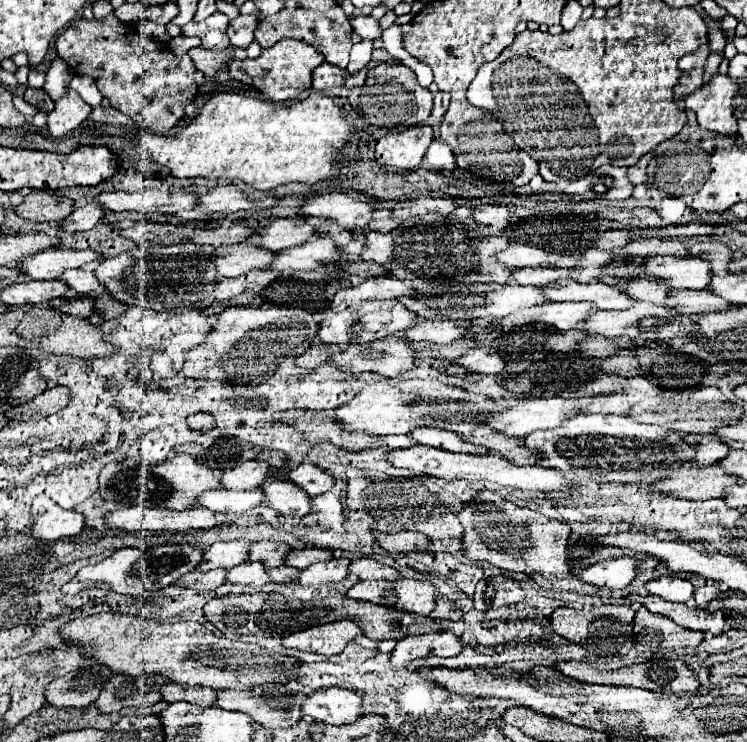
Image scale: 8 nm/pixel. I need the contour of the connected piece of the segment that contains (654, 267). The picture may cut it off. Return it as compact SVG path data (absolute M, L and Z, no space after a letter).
M651 256L647 276L665 278L671 288L703 290L711 280L711 262L703 258L677 258L677 256Z

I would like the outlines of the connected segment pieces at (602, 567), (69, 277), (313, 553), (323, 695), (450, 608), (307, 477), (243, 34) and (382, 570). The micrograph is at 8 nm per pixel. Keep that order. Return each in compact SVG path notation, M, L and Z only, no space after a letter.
M623 556L585 568L581 572L581 580L605 588L627 588L637 578L637 572L639 572L637 560L631 556Z
M77 268L77 270L67 270L63 274L63 282L67 286L71 286L77 294L81 296L91 296L91 298L99 298L101 294L105 294L103 290L103 284L95 278L95 272L91 270L83 270L83 268Z
M301 548L301 550L291 550L285 564L293 566L293 568L305 570L307 566L311 566L315 562L323 562L323 560L331 560L331 558L333 558L333 550L325 550L325 548Z
M323 688L303 702L303 714L323 724L351 724L361 718L361 696L345 688Z
M439 596L437 598L437 606L435 606L435 610L429 616L431 618L445 618L445 620L461 620L463 612L461 612L461 608L455 602L451 602L445 596Z
M303 462L289 472L289 480L301 486L309 496L319 496L335 486L335 478L311 462Z
M239 14L235 20L229 22L229 28L227 28L231 44L239 46L239 48L247 48L253 42L255 26L257 26L257 16L253 16L253 14L243 16L243 14Z
M367 556L351 562L349 576L357 576L359 580L397 580L399 570Z

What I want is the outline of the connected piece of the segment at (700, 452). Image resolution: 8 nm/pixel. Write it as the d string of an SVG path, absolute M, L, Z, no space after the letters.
M691 434L687 436L687 442L695 444L697 448L697 456L695 456L697 466L715 464L731 452L731 448L725 446L725 442L719 442L719 438L715 438L713 434L697 434L697 436Z

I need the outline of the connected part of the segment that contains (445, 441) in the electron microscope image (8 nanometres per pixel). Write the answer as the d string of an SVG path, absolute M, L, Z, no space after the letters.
M415 428L409 436L417 440L423 446L439 448L439 450L449 450L449 452L465 452L465 454L487 454L489 450L485 446L475 446L471 442L465 442L459 434L455 432L443 432L437 428Z

